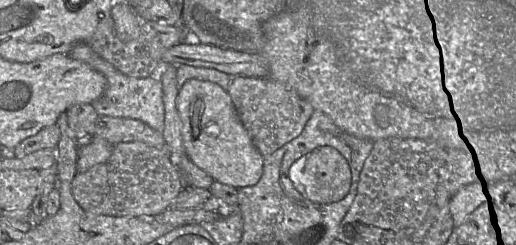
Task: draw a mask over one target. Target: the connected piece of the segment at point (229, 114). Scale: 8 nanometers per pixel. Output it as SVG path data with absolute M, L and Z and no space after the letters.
M191 79L179 89L177 110L182 122L185 153L214 181L236 189L255 185L262 176L264 157L254 146L228 92L209 81Z

